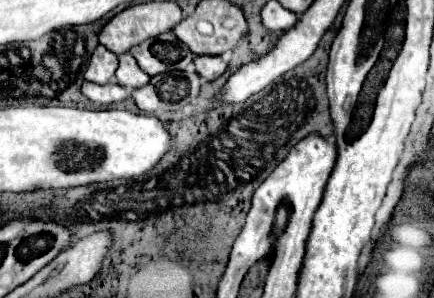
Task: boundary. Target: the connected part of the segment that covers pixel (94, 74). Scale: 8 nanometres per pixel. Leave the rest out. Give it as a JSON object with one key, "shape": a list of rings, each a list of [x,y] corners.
{"shape":[[[98,45],[92,53],[92,59],[90,59],[86,71],[84,71],[84,79],[104,85],[114,79],[116,67],[118,67],[118,57],[114,53],[110,53],[106,47]]]}

